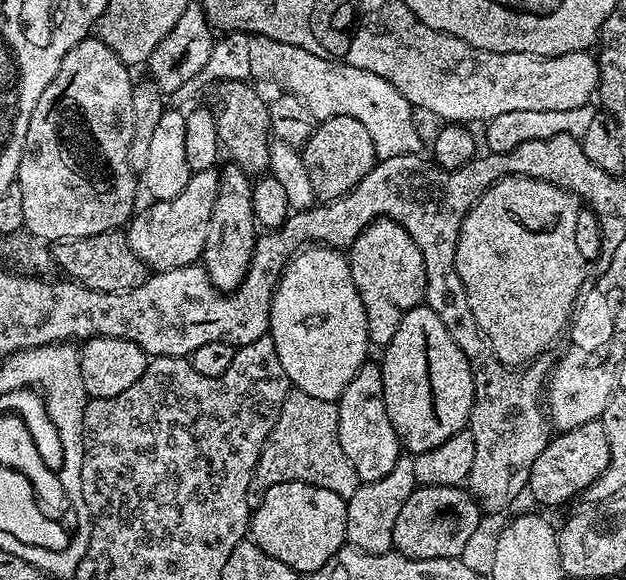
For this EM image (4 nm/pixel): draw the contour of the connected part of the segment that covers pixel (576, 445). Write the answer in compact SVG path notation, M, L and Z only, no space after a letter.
M598 420L576 426L575 429L559 431L546 445L546 449L532 462L532 474L528 485L529 495L534 495L538 504L547 504L554 508L557 504L566 504L573 496L581 497L600 474L610 465L610 447L608 434Z

